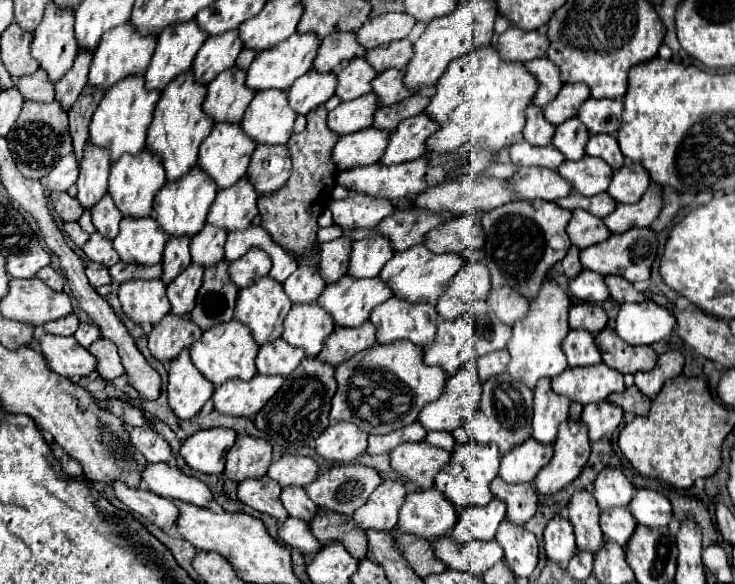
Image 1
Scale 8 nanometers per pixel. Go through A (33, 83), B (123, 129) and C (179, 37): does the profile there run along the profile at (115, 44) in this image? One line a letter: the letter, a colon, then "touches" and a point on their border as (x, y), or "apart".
A: apart
B: touches (123, 80)
C: touches (151, 57)

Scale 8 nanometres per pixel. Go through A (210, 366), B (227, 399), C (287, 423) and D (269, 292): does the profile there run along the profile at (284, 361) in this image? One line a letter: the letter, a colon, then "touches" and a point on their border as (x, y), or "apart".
A: touches (254, 360)
B: touches (270, 375)
C: touches (294, 368)
D: touches (270, 341)

